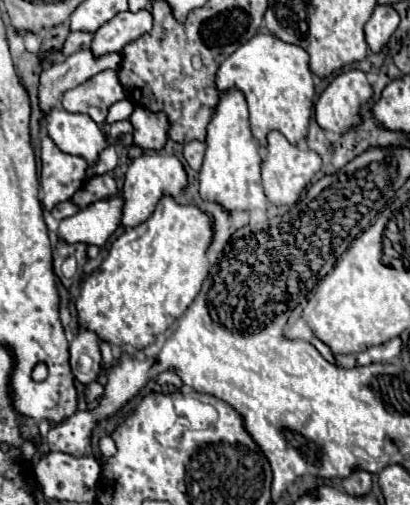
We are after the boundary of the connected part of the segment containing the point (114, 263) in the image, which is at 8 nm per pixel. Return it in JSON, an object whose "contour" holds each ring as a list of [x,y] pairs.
{"contour":[[[164,196],[146,222],[114,240],[100,268],[84,280],[76,298],[78,324],[116,346],[130,344],[138,350],[150,346],[198,296],[210,268],[206,260],[210,240],[212,218],[208,214]]]}

